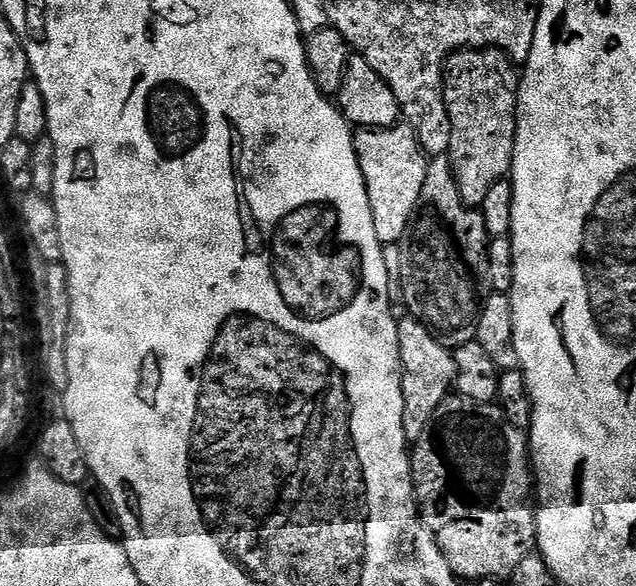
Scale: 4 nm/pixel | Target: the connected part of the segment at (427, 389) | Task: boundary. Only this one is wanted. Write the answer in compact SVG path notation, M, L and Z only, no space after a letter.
M414 318L400 319L399 326L399 357L403 367L403 425L405 438L409 442L421 438L425 434L425 426L433 418L437 406L452 391L455 382L455 357L452 349L445 347L437 338L433 338L430 328L420 324Z

